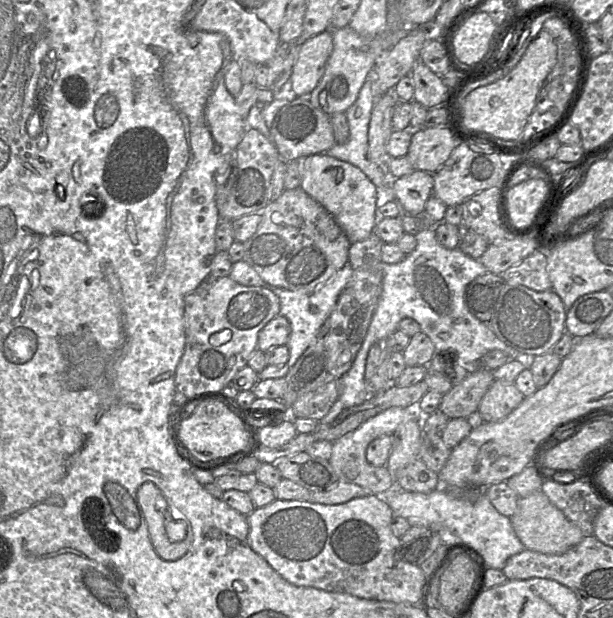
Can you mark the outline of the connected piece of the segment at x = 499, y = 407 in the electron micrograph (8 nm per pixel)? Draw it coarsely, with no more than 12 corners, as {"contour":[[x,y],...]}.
{"contour":[[493,380],[479,403],[483,422],[508,416],[524,398],[514,383]]}

